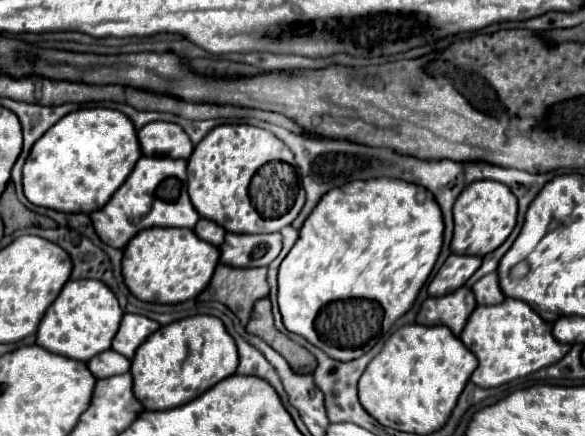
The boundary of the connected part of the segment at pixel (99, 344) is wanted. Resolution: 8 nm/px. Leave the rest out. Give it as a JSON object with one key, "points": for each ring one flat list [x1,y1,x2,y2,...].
{"points":[[68,281,56,301,48,307,44,319,40,321,38,333,36,333,36,345,56,353,66,355,70,359,78,361,90,361,94,355,110,349,112,337,116,335,120,321,122,321,122,309,118,305,116,295,102,283,102,281]]}

